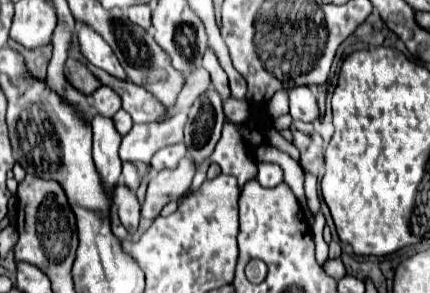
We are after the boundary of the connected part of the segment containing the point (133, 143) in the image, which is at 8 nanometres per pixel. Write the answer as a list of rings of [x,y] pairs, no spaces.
[[[177,113],[163,123],[135,125],[121,141],[119,155],[123,161],[145,161],[149,163],[153,153],[161,147],[183,141],[183,127],[187,113]]]

